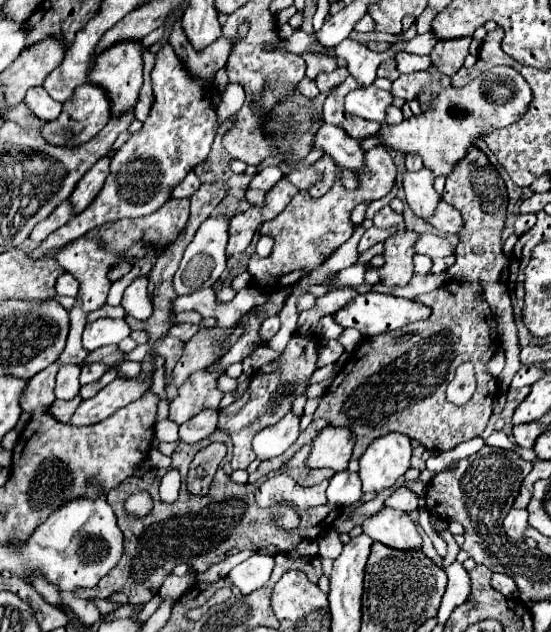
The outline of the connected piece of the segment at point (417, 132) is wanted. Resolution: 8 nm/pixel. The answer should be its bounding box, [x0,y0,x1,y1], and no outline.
[378,67,530,177]

